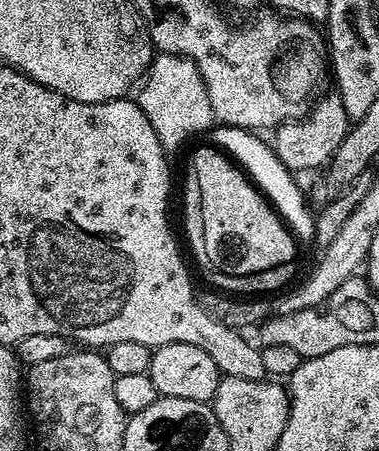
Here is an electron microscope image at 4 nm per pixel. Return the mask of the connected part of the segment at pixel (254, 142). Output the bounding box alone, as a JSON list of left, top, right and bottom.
[210,124,316,242]

